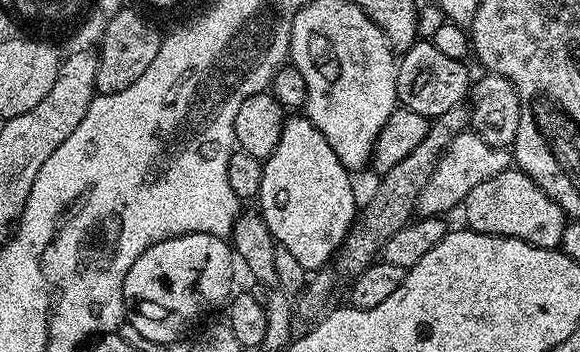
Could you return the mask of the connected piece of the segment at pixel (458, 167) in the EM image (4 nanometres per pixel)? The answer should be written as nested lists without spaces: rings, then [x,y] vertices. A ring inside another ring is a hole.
[[[474,131],[459,133],[449,143],[446,151],[435,162],[429,175],[429,183],[421,187],[421,195],[415,201],[415,208],[423,215],[447,215],[451,208],[462,206],[463,200],[477,187],[477,183],[485,183],[493,175],[512,168],[513,157],[507,149],[498,149],[485,139],[478,137]]]

